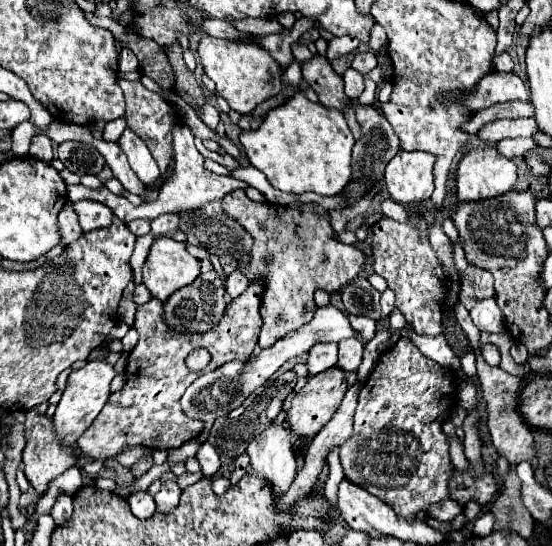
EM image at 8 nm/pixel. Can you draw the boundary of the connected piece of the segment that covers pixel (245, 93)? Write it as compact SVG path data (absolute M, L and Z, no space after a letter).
M206 35L198 45L198 53L204 65L204 73L216 83L216 95L226 99L230 109L240 115L250 115L256 105L276 97L282 91L280 65L256 43L234 43Z

